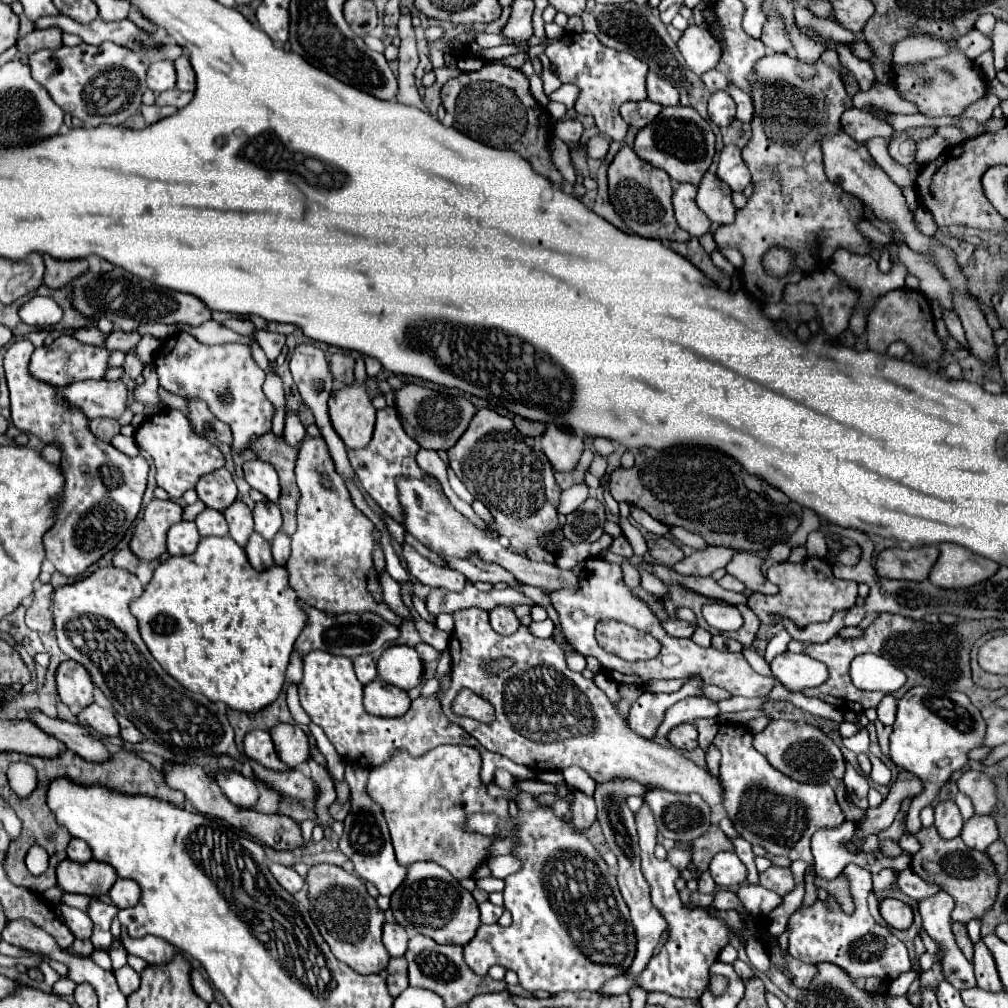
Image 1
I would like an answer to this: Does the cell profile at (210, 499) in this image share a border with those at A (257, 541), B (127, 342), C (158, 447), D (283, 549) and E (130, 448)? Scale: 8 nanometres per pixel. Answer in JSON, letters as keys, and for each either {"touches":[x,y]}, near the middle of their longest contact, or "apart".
{"A":"apart","B":"apart","C":{"touches":[206,473]},"D":"apart","E":"apart"}

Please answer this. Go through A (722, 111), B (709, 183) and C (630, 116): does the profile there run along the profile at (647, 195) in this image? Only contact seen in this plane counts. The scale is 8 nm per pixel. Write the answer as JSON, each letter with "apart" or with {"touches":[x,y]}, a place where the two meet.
{"A":"apart","B":"apart","C":"apart"}

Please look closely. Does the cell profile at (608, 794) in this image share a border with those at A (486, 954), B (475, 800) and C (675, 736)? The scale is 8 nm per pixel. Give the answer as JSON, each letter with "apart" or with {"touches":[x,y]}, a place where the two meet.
{"A":{"touches":[630,920]},"B":"apart","C":"apart"}

